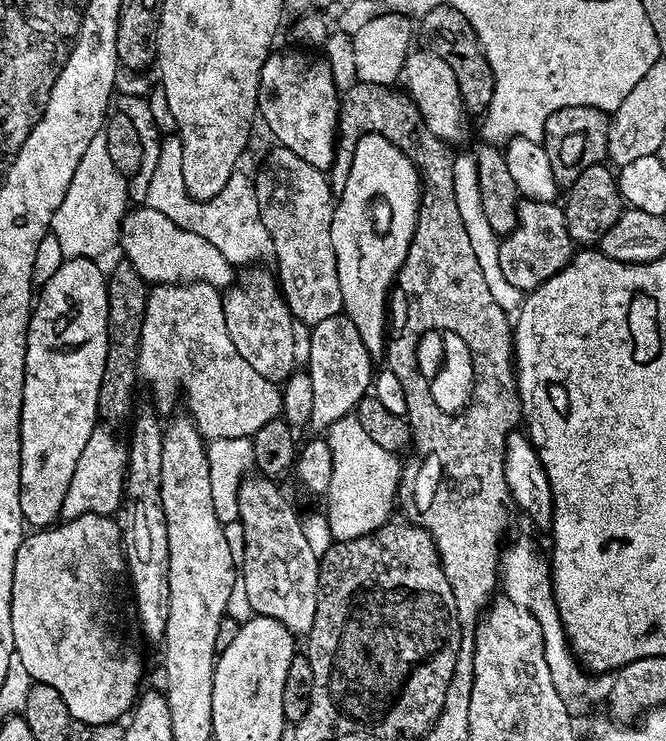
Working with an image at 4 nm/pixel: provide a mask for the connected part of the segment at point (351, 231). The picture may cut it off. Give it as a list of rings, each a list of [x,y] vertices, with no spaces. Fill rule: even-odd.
[[[368,132],[357,144],[354,158],[350,166],[350,174],[346,178],[344,187],[339,189],[338,199],[335,201],[336,209],[330,222],[330,242],[334,242],[334,254],[338,266],[338,286],[342,286],[343,314],[350,318],[358,328],[359,337],[363,345],[373,358],[383,357],[386,352],[388,332],[388,291],[396,280],[396,275],[401,275],[412,239],[416,236],[416,219],[420,213],[420,193],[422,181],[420,173],[413,166],[412,161],[394,142],[382,138],[382,134]],[[372,200],[384,200],[388,207],[388,225],[384,232],[376,232],[372,225],[372,216],[368,211],[372,208]]]

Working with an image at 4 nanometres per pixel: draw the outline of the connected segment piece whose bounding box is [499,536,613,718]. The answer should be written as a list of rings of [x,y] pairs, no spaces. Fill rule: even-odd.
[[[520,536],[509,548],[507,545],[503,549],[499,575],[502,577],[503,595],[518,606],[522,606],[538,622],[546,650],[546,666],[550,666],[550,678],[554,678],[554,690],[558,690],[558,698],[562,698],[562,702],[573,717],[580,718],[583,712],[591,710],[592,704],[601,705],[607,701],[613,677],[604,674],[599,678],[589,678],[572,649],[568,647],[568,636],[564,633],[562,618],[558,614],[552,589],[552,566],[549,557],[545,553],[543,556],[540,552],[532,552],[531,542],[526,537]]]

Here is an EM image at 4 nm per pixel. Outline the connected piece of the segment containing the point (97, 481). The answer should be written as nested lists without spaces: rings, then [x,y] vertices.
[[[97,426],[94,431],[90,434],[90,442],[86,442],[85,449],[82,450],[82,458],[78,458],[78,466],[74,468],[74,478],[70,480],[70,490],[66,492],[66,498],[62,502],[62,510],[60,511],[61,517],[64,520],[73,520],[79,516],[85,516],[87,512],[90,514],[98,514],[99,516],[112,516],[113,514],[119,513],[122,508],[122,501],[124,499],[124,484],[128,474],[128,447],[129,445],[123,440],[116,440],[116,436],[112,432],[107,432],[107,427]]]

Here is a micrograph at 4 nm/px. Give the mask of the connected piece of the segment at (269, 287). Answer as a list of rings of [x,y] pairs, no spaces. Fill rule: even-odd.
[[[260,266],[247,269],[244,277],[227,289],[224,301],[224,317],[226,330],[230,334],[230,342],[234,342],[234,350],[262,374],[262,378],[283,382],[294,372],[297,365],[294,330],[297,325],[292,318],[292,311],[284,300],[284,294],[277,277],[263,272]]]

